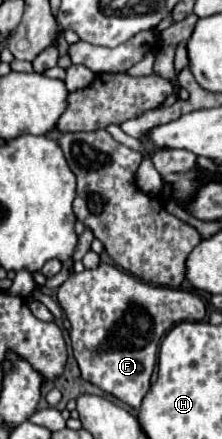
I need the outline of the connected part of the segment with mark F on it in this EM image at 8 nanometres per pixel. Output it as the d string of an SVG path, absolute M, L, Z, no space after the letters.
M103 261L95 269L85 269L83 273L71 273L69 279L59 287L57 299L71 323L71 331L69 331L71 347L79 363L81 377L97 385L105 393L117 397L119 401L131 405L133 409L141 405L145 393L149 391L151 373L155 369L159 345L165 333L181 321L203 321L205 319L205 305L197 295L189 291L181 291L181 289L149 285Z

